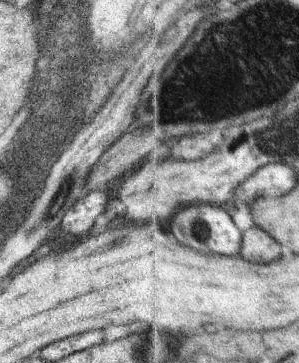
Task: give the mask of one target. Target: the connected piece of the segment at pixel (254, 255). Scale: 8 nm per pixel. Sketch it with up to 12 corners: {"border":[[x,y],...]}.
{"border":[[261,226],[244,232],[241,254],[269,263],[280,258],[280,241]]}

